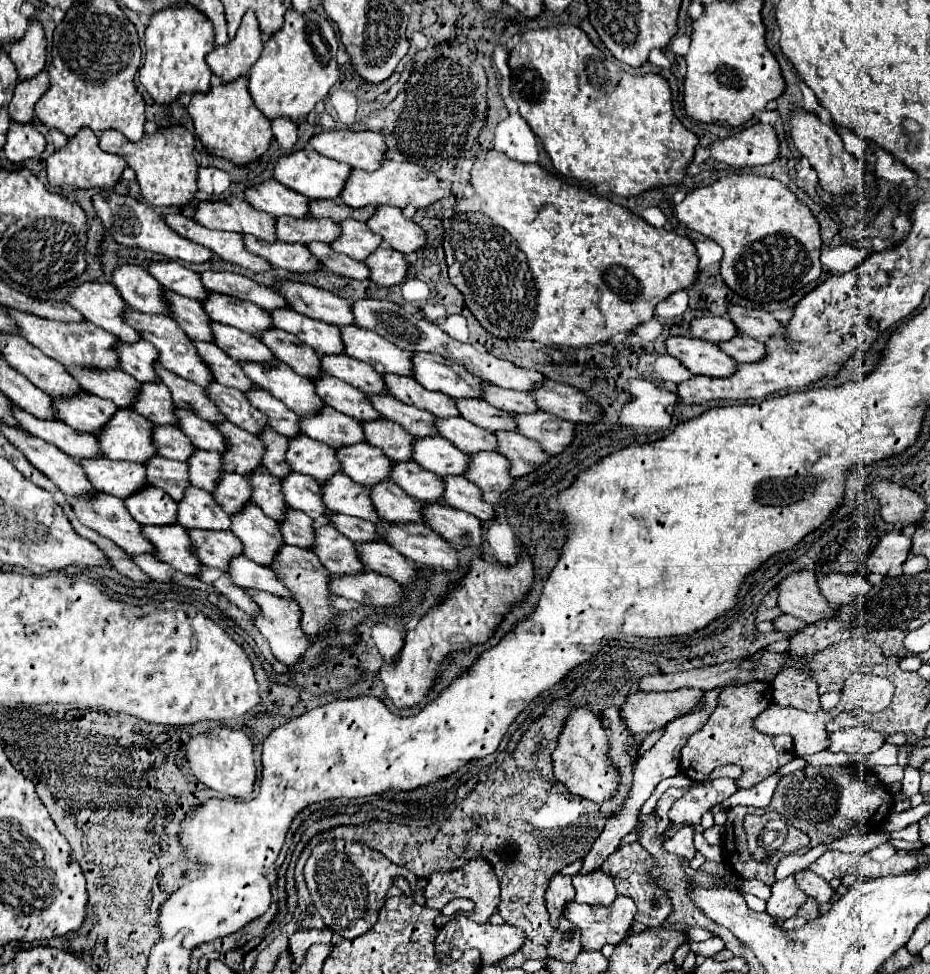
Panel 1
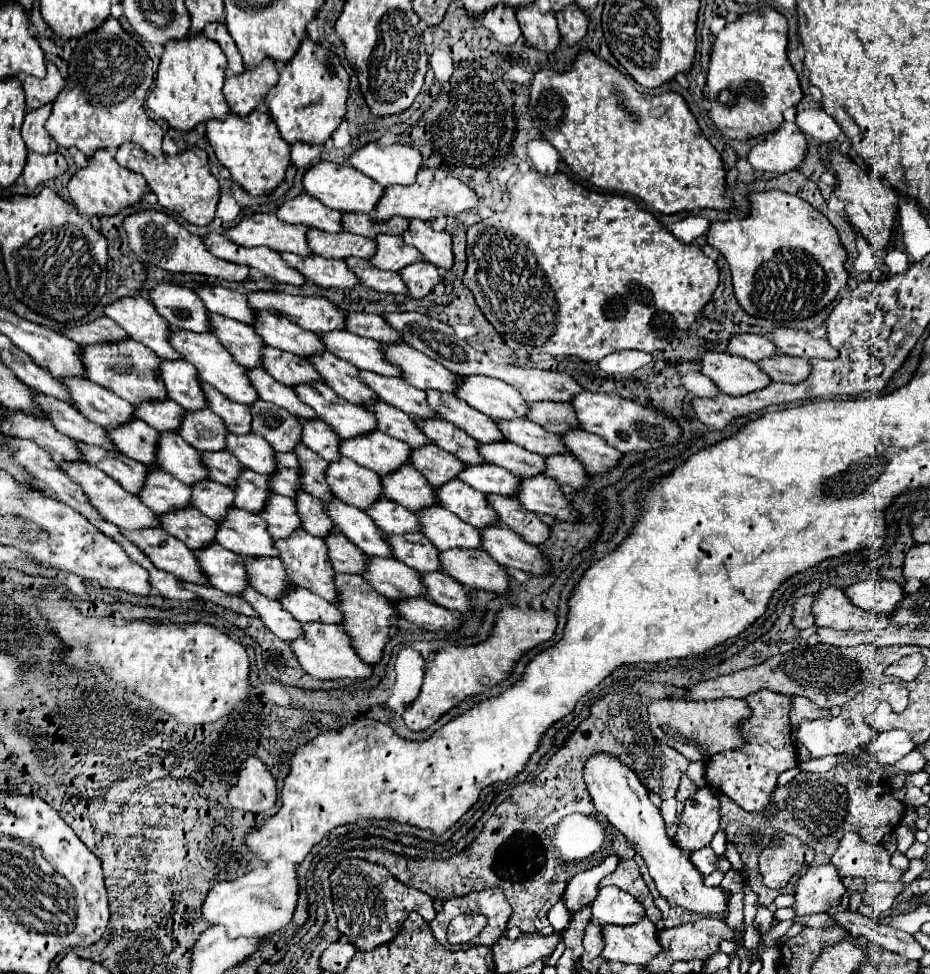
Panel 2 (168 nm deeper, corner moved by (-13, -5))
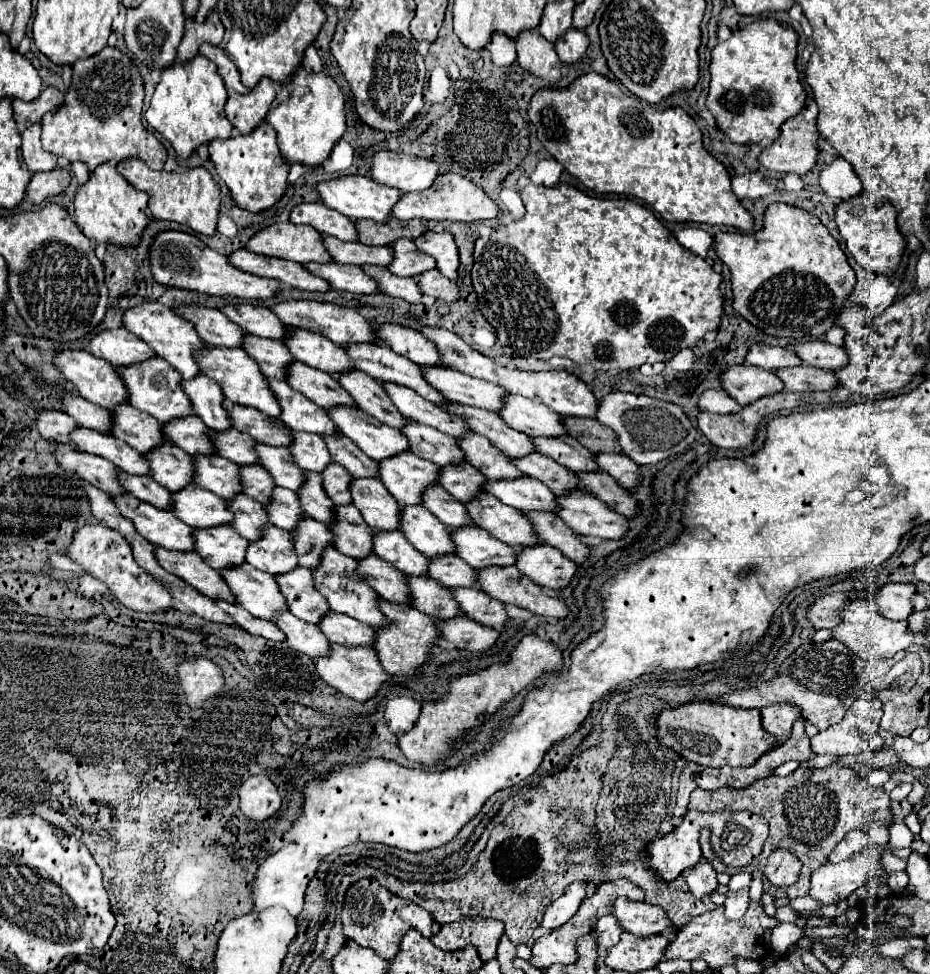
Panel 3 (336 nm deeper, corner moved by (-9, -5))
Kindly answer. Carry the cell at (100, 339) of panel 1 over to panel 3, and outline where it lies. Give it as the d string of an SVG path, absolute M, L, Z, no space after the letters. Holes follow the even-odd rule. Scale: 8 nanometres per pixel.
M150 358L142 364L132 364L128 368L118 368L118 374L122 376L128 394L130 394L130 404L142 412L148 412L162 424L172 422L176 418L186 418L194 416L196 412L192 410L192 404L188 402L188 396L182 390L182 376L176 372L166 360L162 358Z

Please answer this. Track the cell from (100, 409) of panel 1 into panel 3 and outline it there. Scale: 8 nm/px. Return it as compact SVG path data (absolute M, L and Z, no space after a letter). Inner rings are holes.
M162 442L156 450L146 454L152 478L170 492L180 492L194 484L194 458L172 442Z

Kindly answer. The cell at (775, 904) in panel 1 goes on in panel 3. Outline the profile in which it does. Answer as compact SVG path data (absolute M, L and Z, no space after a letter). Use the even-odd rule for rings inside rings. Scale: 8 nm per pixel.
M870 842L868 848L854 854L854 858L842 860L838 864L828 862L820 870L814 870L810 896L822 904L836 904L846 900L878 870L878 860L888 848L888 844L878 846Z

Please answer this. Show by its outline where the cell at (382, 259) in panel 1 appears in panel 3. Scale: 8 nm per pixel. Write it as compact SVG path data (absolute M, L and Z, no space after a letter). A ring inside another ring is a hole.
M430 270L428 274L420 274L418 284L424 294L434 296L438 300L444 300L444 302L460 300L458 286L452 280L448 280L446 276L442 276L438 270Z

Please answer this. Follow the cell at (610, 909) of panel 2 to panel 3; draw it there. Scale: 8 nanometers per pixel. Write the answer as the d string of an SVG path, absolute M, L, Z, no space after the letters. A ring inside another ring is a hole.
M618 898L612 914L620 920L624 930L640 938L662 934L666 928L672 928L666 910L646 902L628 902L628 898Z

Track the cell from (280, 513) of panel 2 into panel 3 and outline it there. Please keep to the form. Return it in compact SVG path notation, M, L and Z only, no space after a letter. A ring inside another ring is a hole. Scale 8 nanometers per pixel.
M302 518L300 526L290 534L294 538L298 564L304 568L320 566L322 552L332 546L332 532L328 530L328 526L312 518Z

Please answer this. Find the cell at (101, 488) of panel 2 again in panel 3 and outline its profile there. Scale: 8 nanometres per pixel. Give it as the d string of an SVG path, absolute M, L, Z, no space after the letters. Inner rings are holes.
M122 494L122 498L112 498L118 506L118 510L130 518L136 526L136 530L150 540L154 546L166 548L166 550L178 550L178 552L194 552L194 528L180 522L172 512L154 508L148 502L138 500L132 494Z

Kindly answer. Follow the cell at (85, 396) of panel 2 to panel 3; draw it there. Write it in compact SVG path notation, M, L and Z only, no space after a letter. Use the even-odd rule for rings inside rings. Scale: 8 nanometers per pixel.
M124 404L114 410L112 434L128 442L134 450L148 454L150 450L160 446L160 442L164 442L164 424L160 424L146 412Z

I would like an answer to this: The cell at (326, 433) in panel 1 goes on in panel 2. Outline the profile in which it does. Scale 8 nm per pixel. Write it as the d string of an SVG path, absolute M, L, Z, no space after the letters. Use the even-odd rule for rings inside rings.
M372 430L368 434L340 440L340 454L378 474L388 474L388 470L396 470L400 462L408 462L410 448L380 430Z

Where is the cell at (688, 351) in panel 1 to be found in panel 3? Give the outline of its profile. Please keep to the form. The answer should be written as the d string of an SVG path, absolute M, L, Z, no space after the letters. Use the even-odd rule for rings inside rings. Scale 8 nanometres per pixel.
M732 366L722 374L722 386L740 406L748 406L764 396L780 392L784 382L774 372L756 366Z

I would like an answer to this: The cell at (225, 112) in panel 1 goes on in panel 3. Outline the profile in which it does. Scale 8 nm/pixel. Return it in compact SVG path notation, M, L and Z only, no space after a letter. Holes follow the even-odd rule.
M262 122L252 134L248 136L232 136L228 140L216 140L208 144L210 160L216 166L218 176L230 188L234 202L250 212L262 212L272 208L286 190L286 178L290 166L284 162L278 144L276 144L276 130Z

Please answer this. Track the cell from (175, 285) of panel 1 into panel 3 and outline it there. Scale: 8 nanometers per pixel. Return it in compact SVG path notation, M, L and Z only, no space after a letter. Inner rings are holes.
M232 304L222 308L222 312L228 314L228 318L232 318L248 334L280 342L288 334L288 326L280 318L276 318L270 308L254 304Z

